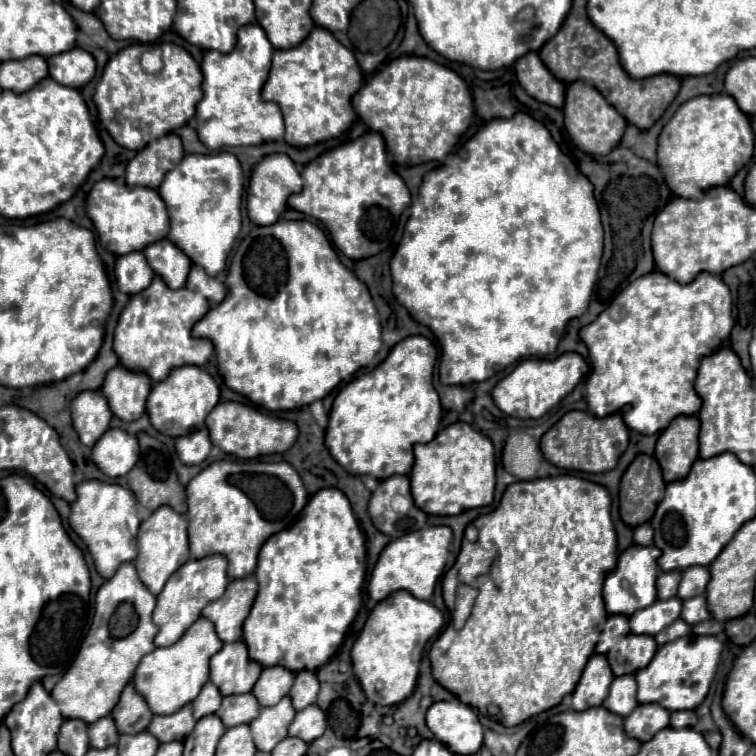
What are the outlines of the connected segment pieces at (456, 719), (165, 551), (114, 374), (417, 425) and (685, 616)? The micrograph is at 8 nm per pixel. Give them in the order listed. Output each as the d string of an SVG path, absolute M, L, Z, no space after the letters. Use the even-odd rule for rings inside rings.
M459 700L435 702L427 710L427 726L453 754L477 754L483 744L479 712Z
M169 506L157 508L139 528L137 534L137 558L135 558L135 568L141 578L141 582L157 596L167 578L185 562L189 560L189 542L187 542L187 518L183 514L177 514Z
M123 366L109 370L101 394L107 398L111 412L125 420L137 420L145 412L145 400L151 390L149 376L141 372L129 372Z
M409 336L393 346L389 356L375 368L375 374L365 374L351 380L333 400L329 412L329 426L325 444L349 474L373 476L385 480L395 474L409 474L413 466L413 446L427 444L435 438L443 417L443 408L433 386L433 370L439 358L439 351L425 336Z
M695 596L695 598L683 602L681 620L685 620L689 626L699 624L699 622L703 622L703 620L707 620L707 618L709 618L709 610L707 610L705 596Z

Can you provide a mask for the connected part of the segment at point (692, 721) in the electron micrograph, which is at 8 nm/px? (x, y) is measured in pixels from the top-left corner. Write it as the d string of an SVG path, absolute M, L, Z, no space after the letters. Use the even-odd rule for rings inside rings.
M673 712L670 715L670 724L672 728L693 728L697 724L698 717L695 712Z

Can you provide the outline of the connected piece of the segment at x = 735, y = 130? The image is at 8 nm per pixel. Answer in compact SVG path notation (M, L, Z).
M729 94L697 96L687 100L665 124L659 136L657 164L663 170L665 184L675 196L701 200L709 188L727 186L733 176L751 160L755 136L737 102Z

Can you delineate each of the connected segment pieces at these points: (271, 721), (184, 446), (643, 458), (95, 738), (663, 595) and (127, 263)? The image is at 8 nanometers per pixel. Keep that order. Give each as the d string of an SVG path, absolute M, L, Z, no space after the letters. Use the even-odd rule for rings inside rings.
M285 696L279 704L271 708L261 708L261 714L249 724L255 746L261 752L271 752L283 738L287 738L287 730L295 718L295 708Z
M205 428L175 440L175 452L179 460L187 466L201 464L209 456L209 450L211 450L211 442L209 442L209 432Z
M639 454L621 478L619 512L621 520L635 528L653 518L657 504L665 492L661 468L653 456Z
M105 716L105 718L89 724L89 742L93 748L101 750L107 746L115 746L117 740L119 740L119 732L117 732L111 716Z
M673 570L673 572L661 572L657 576L657 596L661 600L677 596L679 582L681 582L681 572L677 572L677 570Z
M143 252L119 256L115 262L115 280L119 290L125 294L137 294L145 290L153 280L153 270L149 268Z

